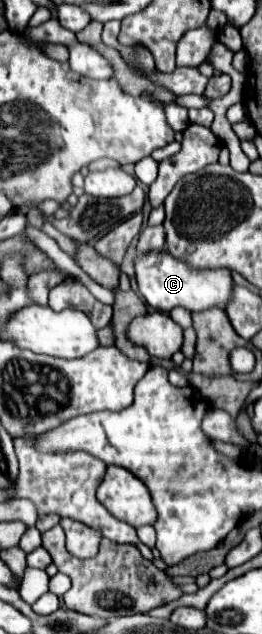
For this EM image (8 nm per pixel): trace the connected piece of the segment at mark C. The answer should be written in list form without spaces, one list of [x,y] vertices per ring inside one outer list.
[[[153,251],[153,253],[137,253],[135,259],[135,273],[137,285],[143,299],[157,311],[169,313],[173,307],[185,307],[193,313],[203,309],[227,309],[231,301],[233,277],[231,269],[191,269],[181,259],[171,257],[167,251]]]

